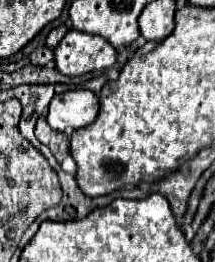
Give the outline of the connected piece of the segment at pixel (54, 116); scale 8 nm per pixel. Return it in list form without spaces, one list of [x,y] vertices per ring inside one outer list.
[[[77,89],[55,95],[49,103],[47,123],[55,131],[75,131],[91,125],[99,113],[99,99],[93,91]]]

